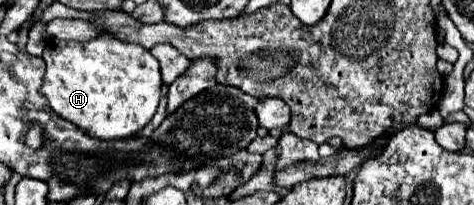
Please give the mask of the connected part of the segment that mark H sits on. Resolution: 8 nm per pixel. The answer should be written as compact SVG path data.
M99 34L85 42L49 40L43 50L47 72L41 94L61 118L73 122L99 140L129 138L155 116L161 98L161 68L151 52L139 44L125 44L113 36Z

